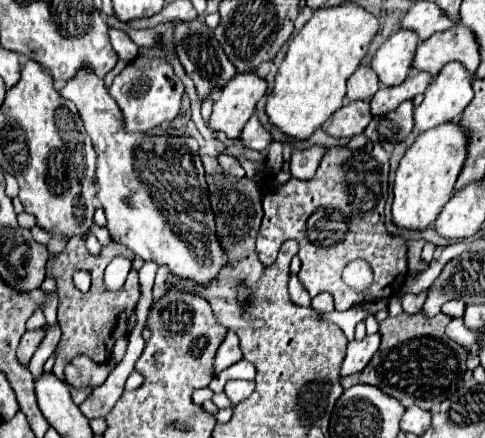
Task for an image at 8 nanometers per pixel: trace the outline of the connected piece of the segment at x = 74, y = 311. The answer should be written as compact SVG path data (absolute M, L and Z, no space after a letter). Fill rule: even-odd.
M72 240L66 244L64 252L52 260L48 260L46 272L54 274L56 284L58 284L58 324L62 330L62 338L56 346L56 362L54 362L54 374L62 380L64 378L64 366L78 354L84 354L88 358L92 358L98 364L104 364L110 358L112 346L116 338L126 338L128 334L128 326L118 322L128 322L130 312L134 310L138 298L140 298L140 288L138 288L138 272L132 270L124 288L120 288L118 292L110 292L106 290L102 278L104 278L104 268L106 264L116 256L116 254L124 254L128 260L132 260L132 256L128 256L128 252L124 252L122 244L112 242L110 246L102 248L102 256L94 258L88 254L84 240ZM76 270L86 270L92 278L92 288L84 294L80 292L74 282L72 282L72 274Z

